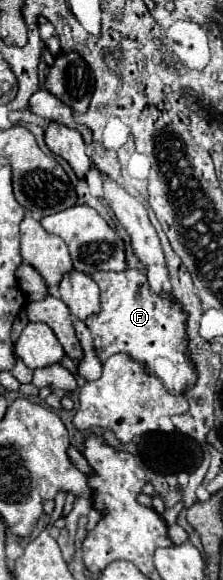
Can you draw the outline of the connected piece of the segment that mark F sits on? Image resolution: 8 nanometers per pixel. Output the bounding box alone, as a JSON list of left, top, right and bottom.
[85,269,197,393]

